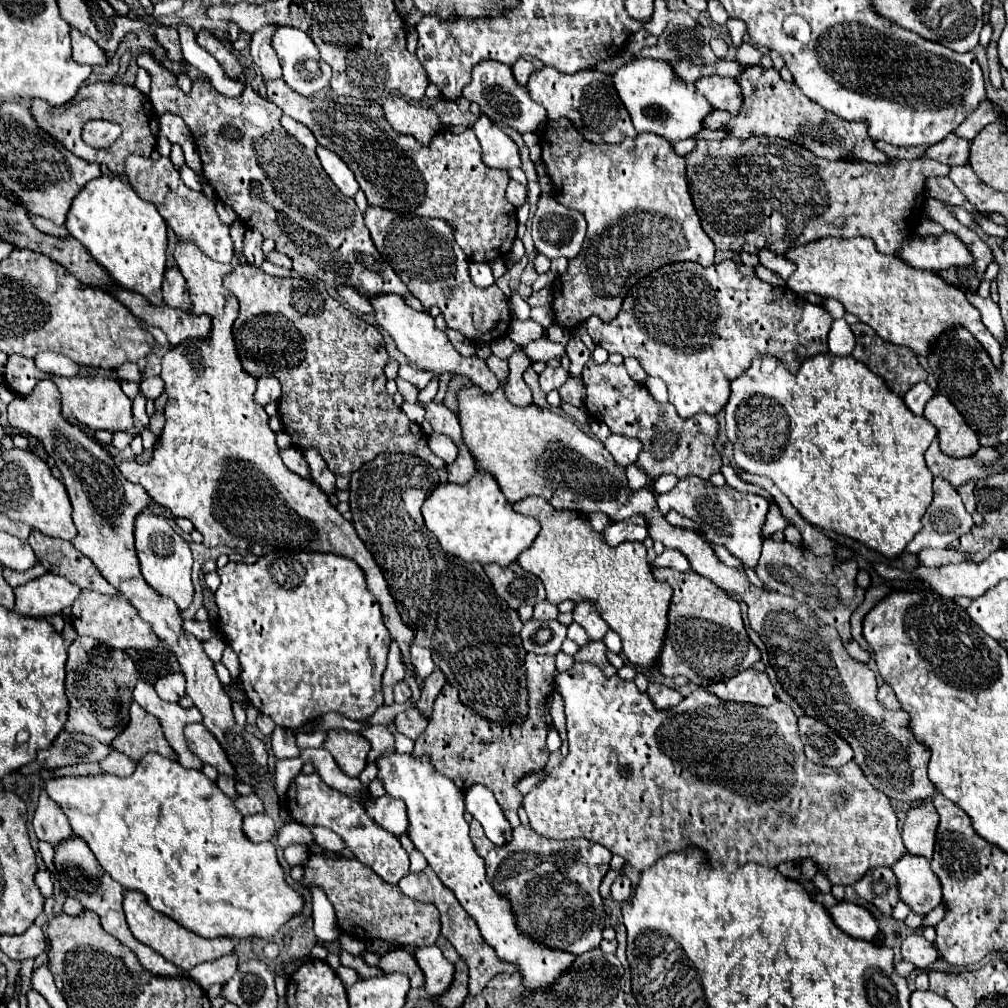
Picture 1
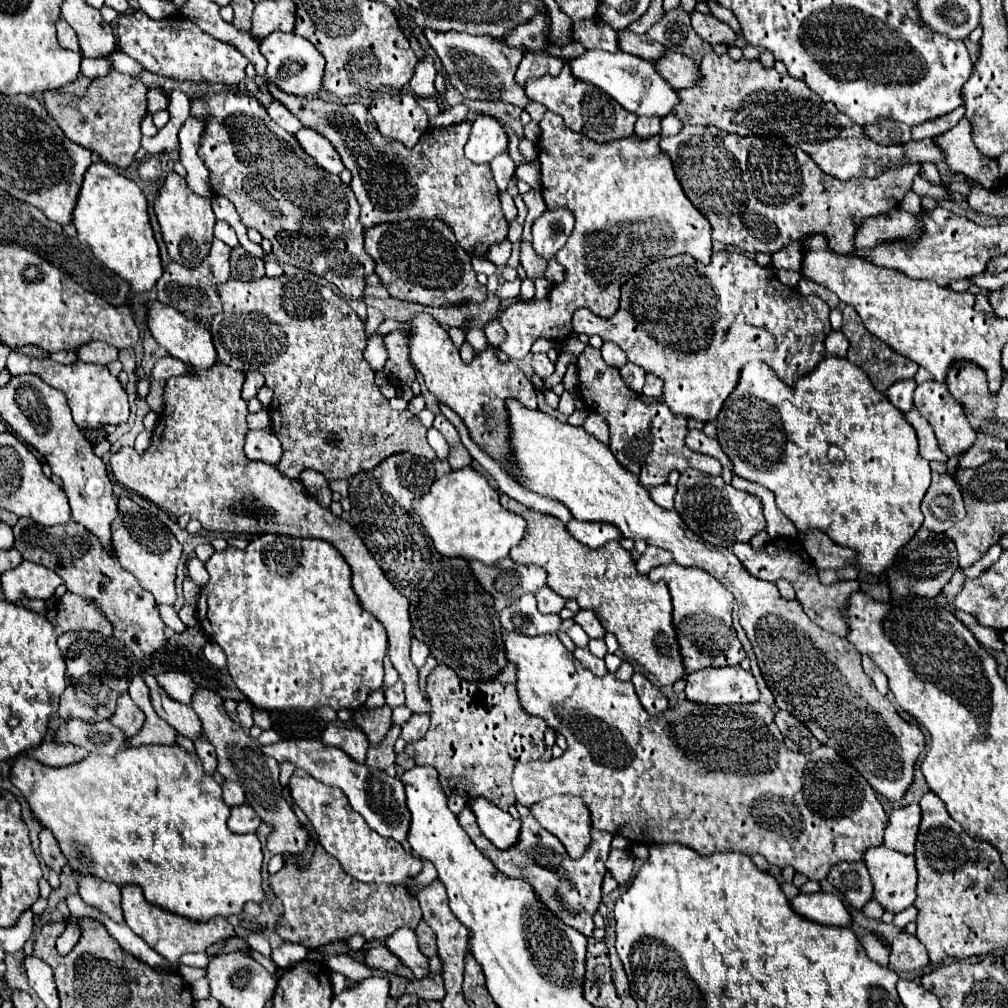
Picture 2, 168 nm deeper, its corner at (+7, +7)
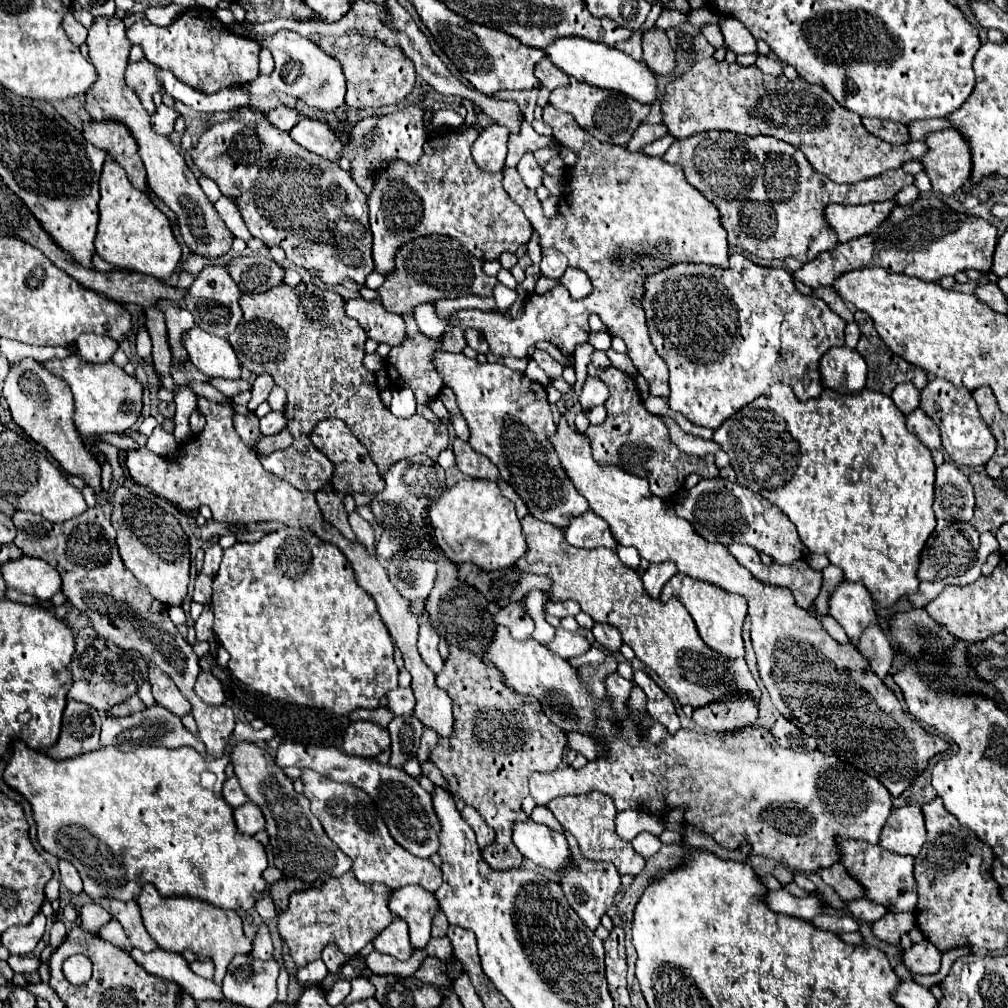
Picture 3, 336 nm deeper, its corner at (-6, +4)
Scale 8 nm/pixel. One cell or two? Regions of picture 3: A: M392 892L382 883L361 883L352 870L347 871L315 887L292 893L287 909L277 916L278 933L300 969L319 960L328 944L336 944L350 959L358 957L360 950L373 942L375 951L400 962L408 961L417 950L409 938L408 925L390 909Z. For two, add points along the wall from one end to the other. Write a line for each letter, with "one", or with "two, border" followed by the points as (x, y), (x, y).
A: two, border (398, 918), (390, 922), (373, 941)

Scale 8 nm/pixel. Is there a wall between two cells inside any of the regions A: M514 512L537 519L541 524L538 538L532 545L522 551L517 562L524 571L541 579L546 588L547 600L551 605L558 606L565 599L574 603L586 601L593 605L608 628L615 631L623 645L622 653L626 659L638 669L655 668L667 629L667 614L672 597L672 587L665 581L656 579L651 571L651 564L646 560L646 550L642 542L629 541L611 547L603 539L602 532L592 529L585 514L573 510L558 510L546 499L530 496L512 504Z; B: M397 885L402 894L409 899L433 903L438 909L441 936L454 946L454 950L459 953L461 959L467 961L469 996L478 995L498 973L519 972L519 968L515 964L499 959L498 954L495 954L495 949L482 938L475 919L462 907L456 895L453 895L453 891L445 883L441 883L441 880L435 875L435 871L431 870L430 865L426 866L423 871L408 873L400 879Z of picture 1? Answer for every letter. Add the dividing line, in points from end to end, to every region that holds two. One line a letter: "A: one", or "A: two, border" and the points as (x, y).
A: one
B: one

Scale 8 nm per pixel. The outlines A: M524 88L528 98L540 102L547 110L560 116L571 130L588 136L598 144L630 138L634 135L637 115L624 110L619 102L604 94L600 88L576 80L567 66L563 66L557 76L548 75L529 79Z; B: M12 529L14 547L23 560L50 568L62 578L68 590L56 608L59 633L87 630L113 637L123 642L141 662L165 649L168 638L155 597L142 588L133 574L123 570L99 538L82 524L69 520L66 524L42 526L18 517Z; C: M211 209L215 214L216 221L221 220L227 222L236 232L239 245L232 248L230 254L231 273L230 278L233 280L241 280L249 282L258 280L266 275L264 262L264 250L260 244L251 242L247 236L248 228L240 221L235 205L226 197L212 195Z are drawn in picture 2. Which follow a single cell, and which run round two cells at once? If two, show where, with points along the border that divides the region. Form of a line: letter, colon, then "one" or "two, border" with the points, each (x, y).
A: one
B: two, border (68, 590), (70, 593), (81, 595), (90, 600), (99, 609), (109, 621), (112, 636)
C: two, border (239, 244), (245, 251), (261, 259)

